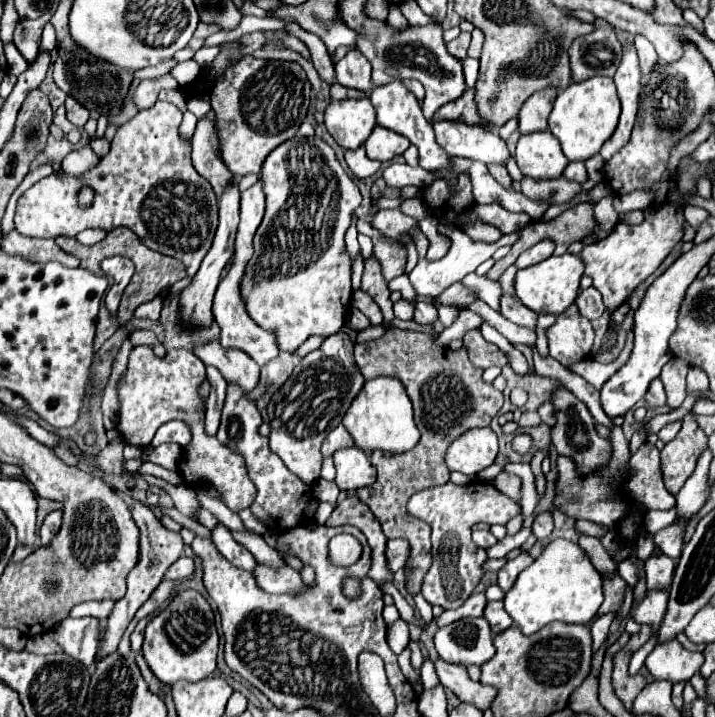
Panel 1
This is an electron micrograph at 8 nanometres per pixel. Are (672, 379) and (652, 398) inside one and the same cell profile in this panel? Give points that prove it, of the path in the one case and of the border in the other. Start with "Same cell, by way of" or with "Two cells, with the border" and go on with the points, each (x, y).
Two cells, with the border (658, 378), (663, 382), (666, 391), (667, 404)

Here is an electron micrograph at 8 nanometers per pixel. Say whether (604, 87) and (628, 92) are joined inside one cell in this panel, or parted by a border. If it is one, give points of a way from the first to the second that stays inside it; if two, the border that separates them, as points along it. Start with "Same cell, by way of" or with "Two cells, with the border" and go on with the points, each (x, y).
Two cells, with the border (599, 154), (605, 141), (610, 139), (611, 135), (615, 132), (621, 114), (620, 99), (613, 78)

